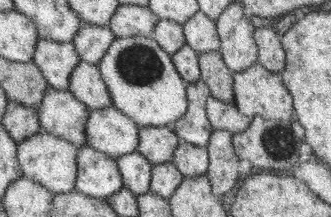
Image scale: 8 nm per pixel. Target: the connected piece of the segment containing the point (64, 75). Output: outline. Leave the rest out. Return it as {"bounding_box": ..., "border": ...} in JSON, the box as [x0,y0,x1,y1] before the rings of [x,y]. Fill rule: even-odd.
{"bounding_box":[33,39,81,90],"border":[[[40,39],[35,48],[33,62],[47,79],[48,86],[68,90],[69,76],[81,62],[73,42]]]}

